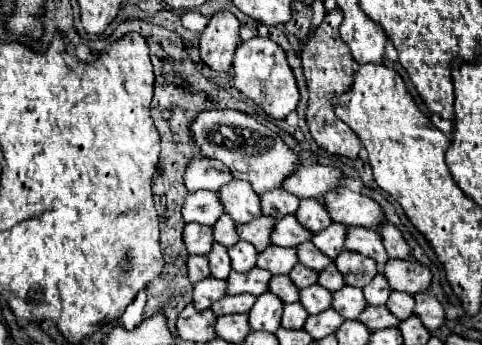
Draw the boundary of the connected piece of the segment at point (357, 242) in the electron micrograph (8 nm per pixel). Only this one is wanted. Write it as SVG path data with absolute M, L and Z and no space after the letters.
M348 228L348 236L346 236L346 244L344 248L370 256L378 262L378 268L382 270L386 266L386 248L382 248L382 236L378 236L376 230L368 230L368 228Z

